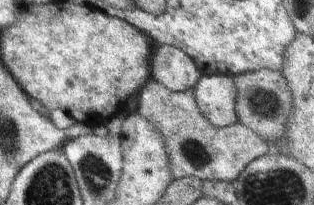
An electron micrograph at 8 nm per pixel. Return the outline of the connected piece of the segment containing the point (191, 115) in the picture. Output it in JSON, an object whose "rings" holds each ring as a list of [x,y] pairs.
{"rings":[[[149,79],[139,89],[137,112],[153,124],[165,138],[173,180],[194,177],[200,180],[234,182],[247,164],[271,153],[273,149],[260,135],[239,121],[235,125],[224,128],[218,128],[209,123],[199,111],[192,89],[174,92],[160,81]]]}

